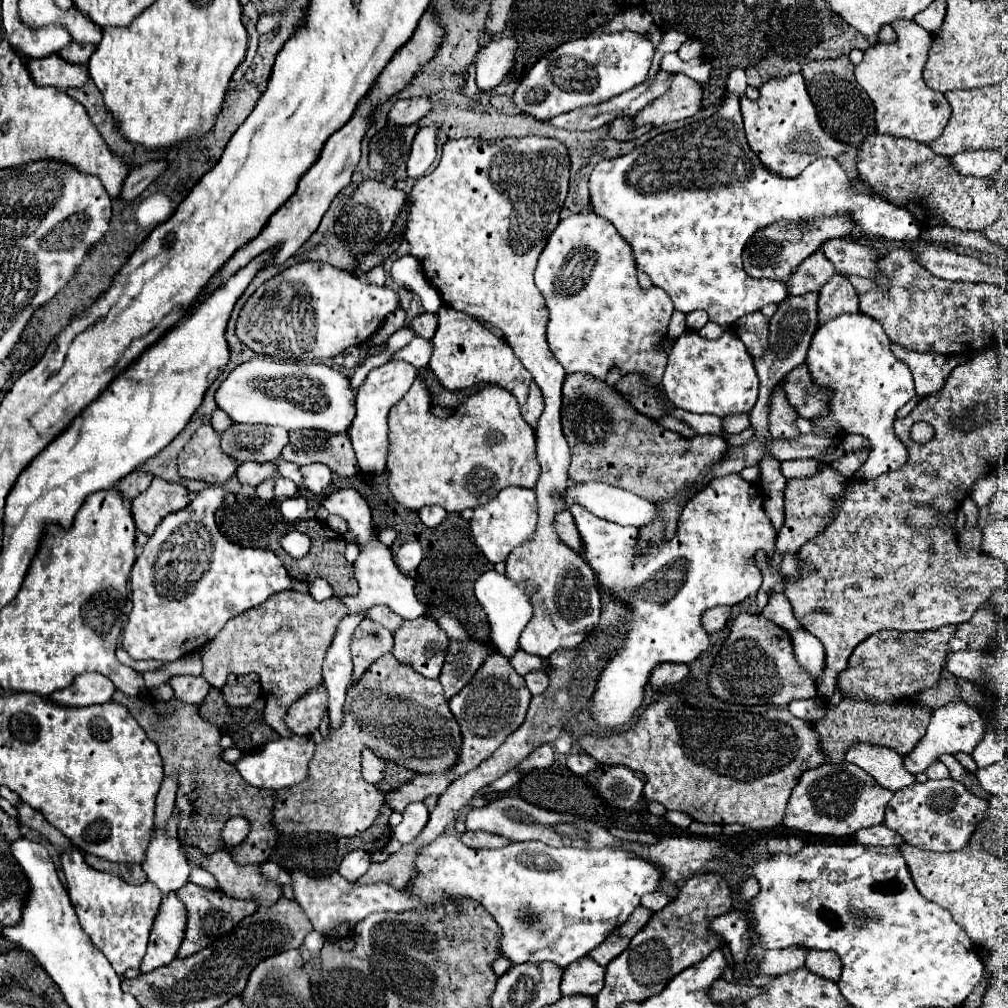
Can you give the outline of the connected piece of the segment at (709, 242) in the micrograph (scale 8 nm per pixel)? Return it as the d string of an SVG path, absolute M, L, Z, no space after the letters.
M725 91L723 103L711 117L661 133L623 157L601 161L601 165L597 165L591 173L589 191L595 213L615 225L621 237L631 245L637 269L647 273L653 285L669 293L673 307L681 313L703 309L707 311L709 321L719 323L723 329L729 329L743 315L755 313L769 303L781 303L789 295L787 285L781 285L779 281L757 281L743 271L741 251L749 237L765 225L781 219L809 221L817 215L849 213L855 225L859 225L871 239L883 237L913 241L921 233L915 217L907 209L855 193L849 177L831 157L813 161L795 179L771 175L761 161L757 161L755 153L751 153L745 141L739 97L729 91Z

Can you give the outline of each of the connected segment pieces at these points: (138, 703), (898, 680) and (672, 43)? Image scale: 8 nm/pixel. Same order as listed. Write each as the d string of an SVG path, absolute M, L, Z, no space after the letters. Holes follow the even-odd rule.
M115 691L113 701L125 705L137 723L145 729L149 739L159 747L165 763L165 775L179 775L177 801L179 807L179 843L199 847L203 853L215 853L227 849L237 863L263 863L277 843L277 829L269 821L273 809L273 791L257 789L249 785L235 765L221 761L219 739L221 733L215 725L201 719L193 705L179 699L157 701L149 693L139 697L125 697ZM231 817L245 817L251 823L251 833L239 847L225 847L221 841L221 829Z
M945 625L935 631L923 633L899 633L879 631L869 635L851 655L849 665L837 679L839 689L847 697L867 697L871 701L901 701L911 699L921 689L935 685L943 671L943 657L949 639L955 633L955 625Z
M671 29L669 33L663 35L659 47L655 49L655 57L653 57L653 63L651 63L651 69L649 69L649 75L645 81L651 81L657 71L661 69L661 59L665 53L671 53L671 51L677 51L681 47L681 43L685 43L687 37L685 37L685 29Z

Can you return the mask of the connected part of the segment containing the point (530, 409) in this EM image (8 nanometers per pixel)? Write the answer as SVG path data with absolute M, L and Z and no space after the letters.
M443 305L437 311L439 325L435 331L433 343L433 355L429 359L429 369L437 375L439 383L445 389L465 389L475 383L497 383L503 389L507 389L519 403L523 419L535 427L537 417L541 417L541 391L537 385L533 385L533 377L525 373L525 367L521 361L513 357L513 349L505 345L505 339L493 335L489 329L485 329L477 319L471 319L465 313L457 313L455 309L449 309Z

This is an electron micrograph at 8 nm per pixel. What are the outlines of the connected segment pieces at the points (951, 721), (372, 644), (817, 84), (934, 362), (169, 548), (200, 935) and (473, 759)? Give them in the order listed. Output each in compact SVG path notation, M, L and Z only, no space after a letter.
M953 699L951 703L939 707L933 713L931 723L927 727L927 733L925 733L923 741L917 743L917 747L909 755L905 755L905 769L909 773L917 775L917 773L923 773L943 753L951 753L951 755L955 755L959 751L973 753L973 749L977 747L977 743L983 739L983 733L985 733L985 727L983 727L981 715L973 707L969 707L965 701Z
M365 617L351 637L351 655L355 665L353 681L357 681L357 677L361 677L361 673L365 673L365 669L375 659L389 653L391 649L393 649L393 633L383 625L377 625L369 617Z
M837 57L837 59L823 59L823 61L811 61L805 65L801 71L805 77L807 93L817 109L821 127L825 133L829 133L833 139L861 147L865 137L875 133L875 109L873 103L869 101L867 93L857 85L853 77L853 65L849 57Z
M891 343L891 353L905 365L909 365L917 395L927 397L945 383L949 373L955 369L957 363L965 359L959 355L937 355L937 353L913 353L897 343Z
M219 485L207 487L199 491L191 503L171 513L171 517L165 517L157 531L149 537L147 545L143 547L143 553L137 557L133 571L131 571L131 615L123 631L125 651L135 661L175 661L183 655L189 655L193 651L199 651L205 643L209 643L223 625L235 617L237 613L243 613L251 607L261 605L267 597L273 593L293 589L307 593L309 585L305 581L293 579L287 569L283 567L281 559L267 549L259 547L241 547L237 543L231 543L215 523L215 513L223 505L225 491Z
M185 885L183 889L177 891L181 903L187 909L187 929L185 929L185 939L181 943L179 955L177 957L189 957L201 949L205 949L205 945L211 943L211 939L225 935L229 929L233 929L243 917L251 915L257 909L257 903L253 901L239 901L239 899L231 899L227 897L223 891L211 891L199 885Z
M499 653L489 655L485 665L475 673L475 677L455 697L449 699L449 709L461 729L461 753L455 765L435 775L417 773L411 783L395 791L389 791L385 795L385 805L389 805L389 809L395 813L403 813L403 809L413 801L425 801L429 795L441 795L449 783L473 771L481 761L489 759L505 741L505 737L515 729L519 729L519 725L525 721L529 701L531 701L531 691L527 689L525 679L517 675L509 659L501 657Z

